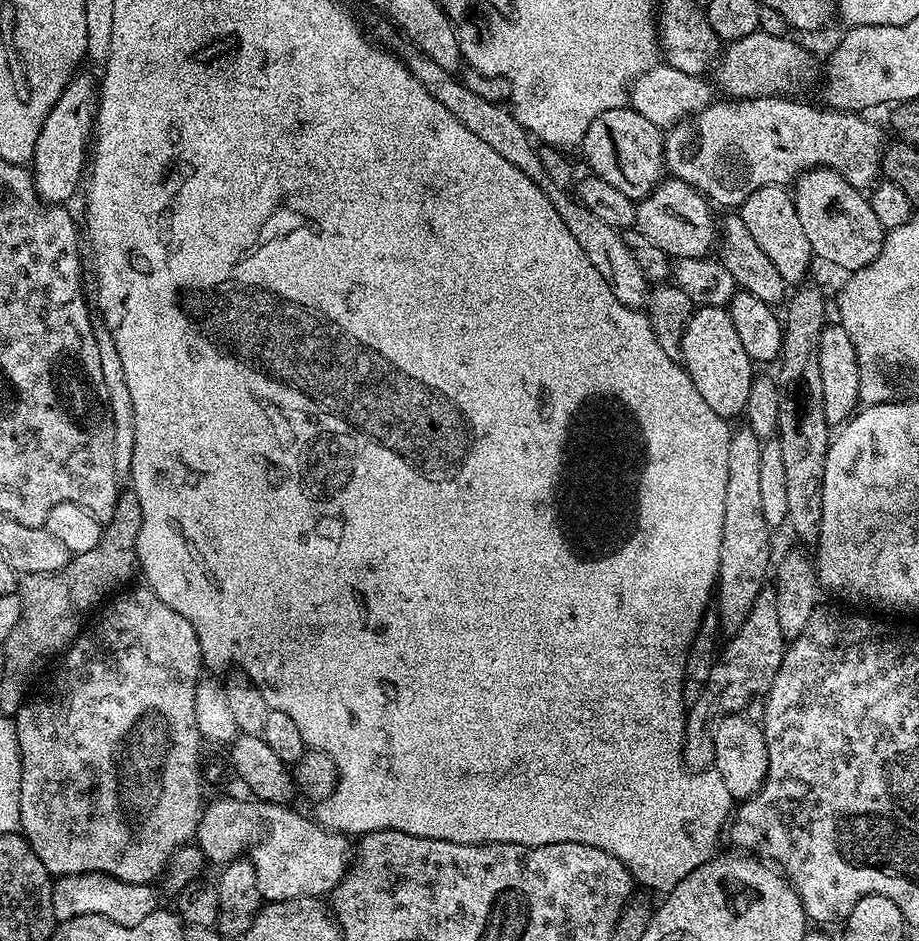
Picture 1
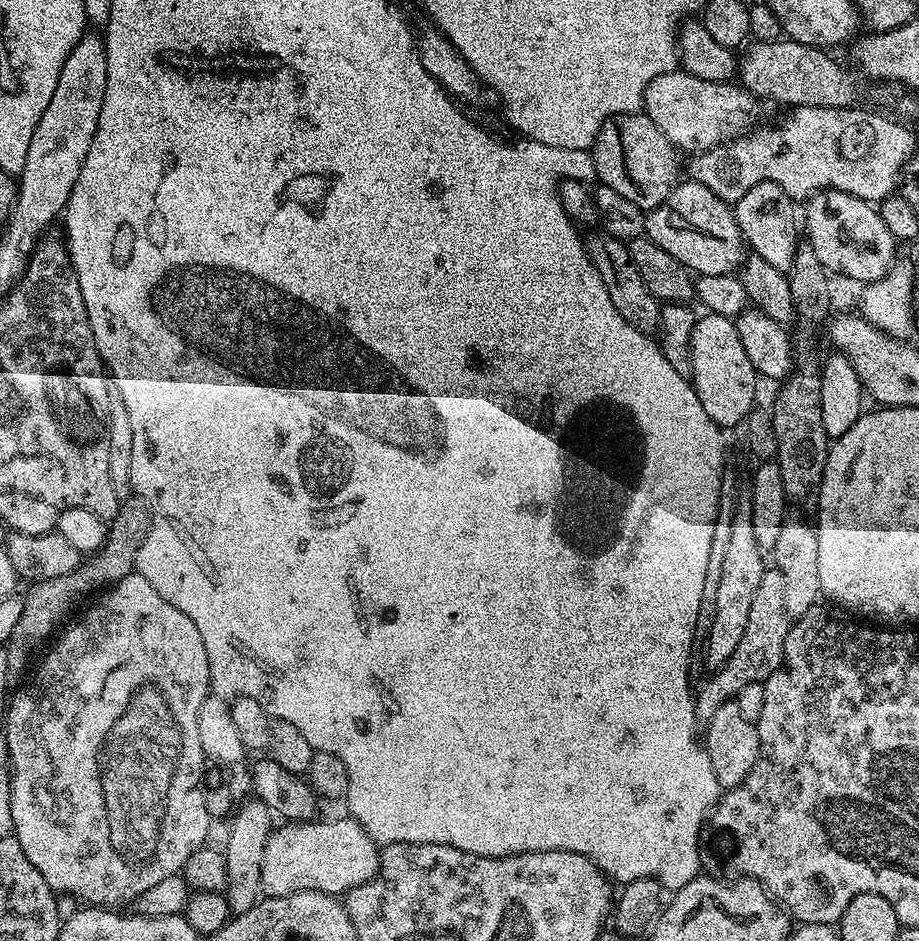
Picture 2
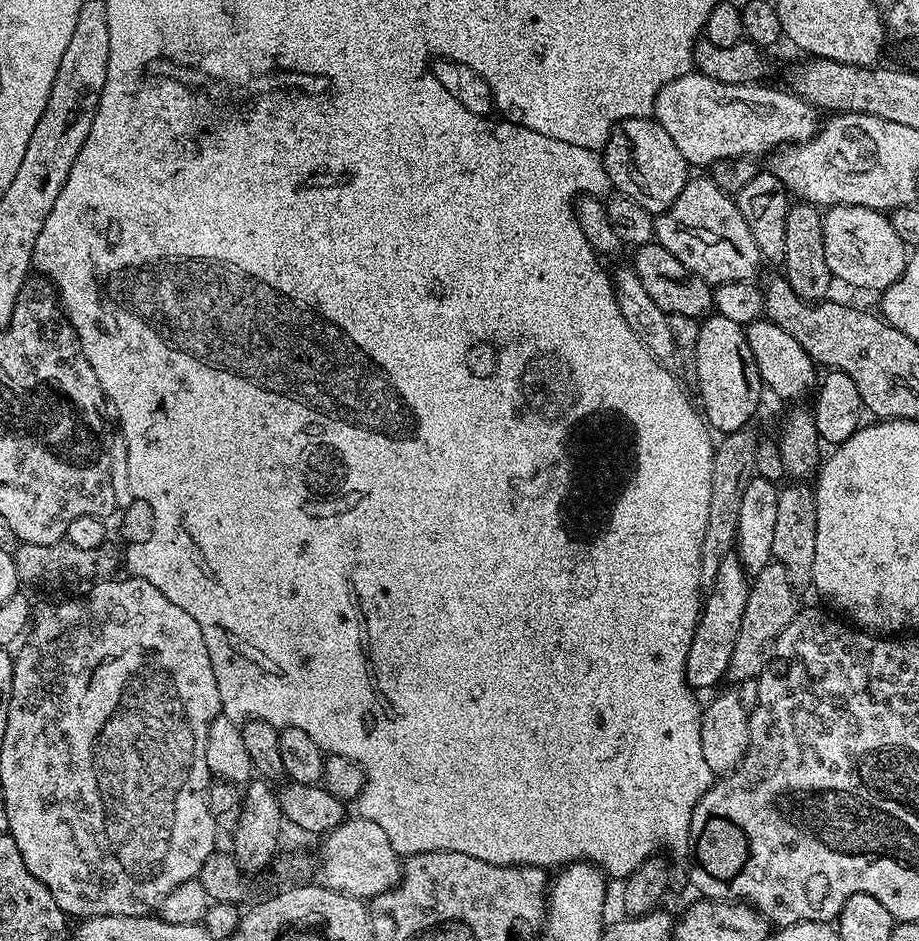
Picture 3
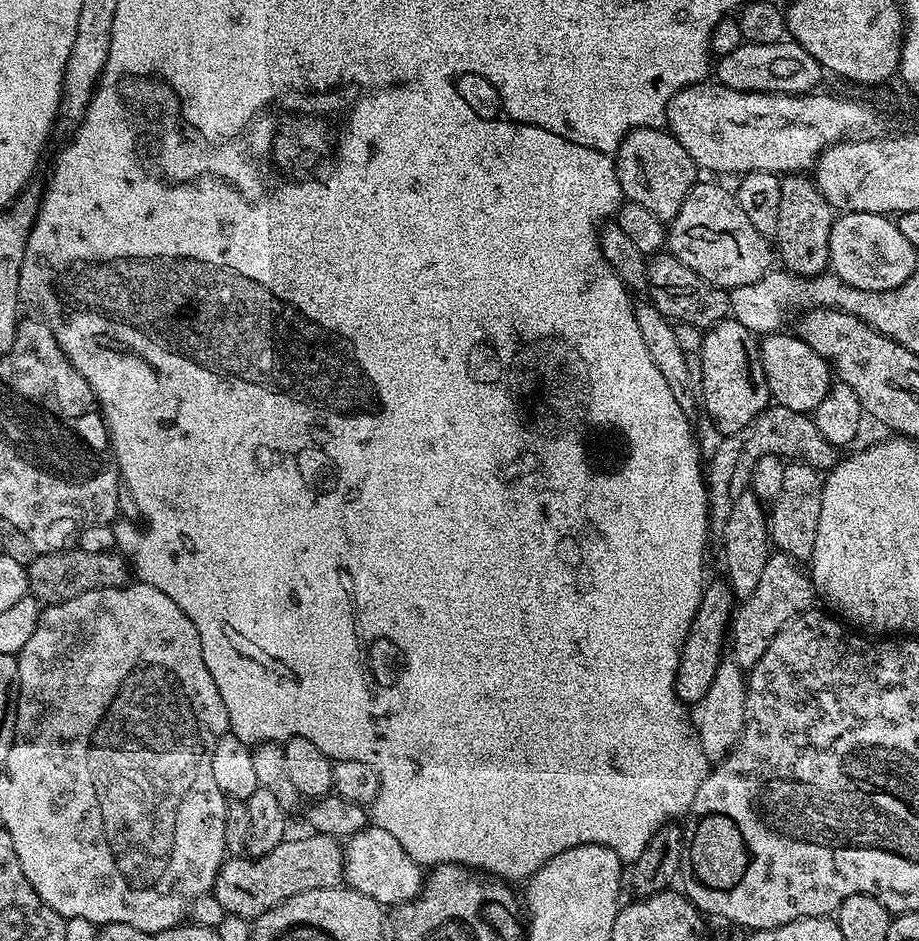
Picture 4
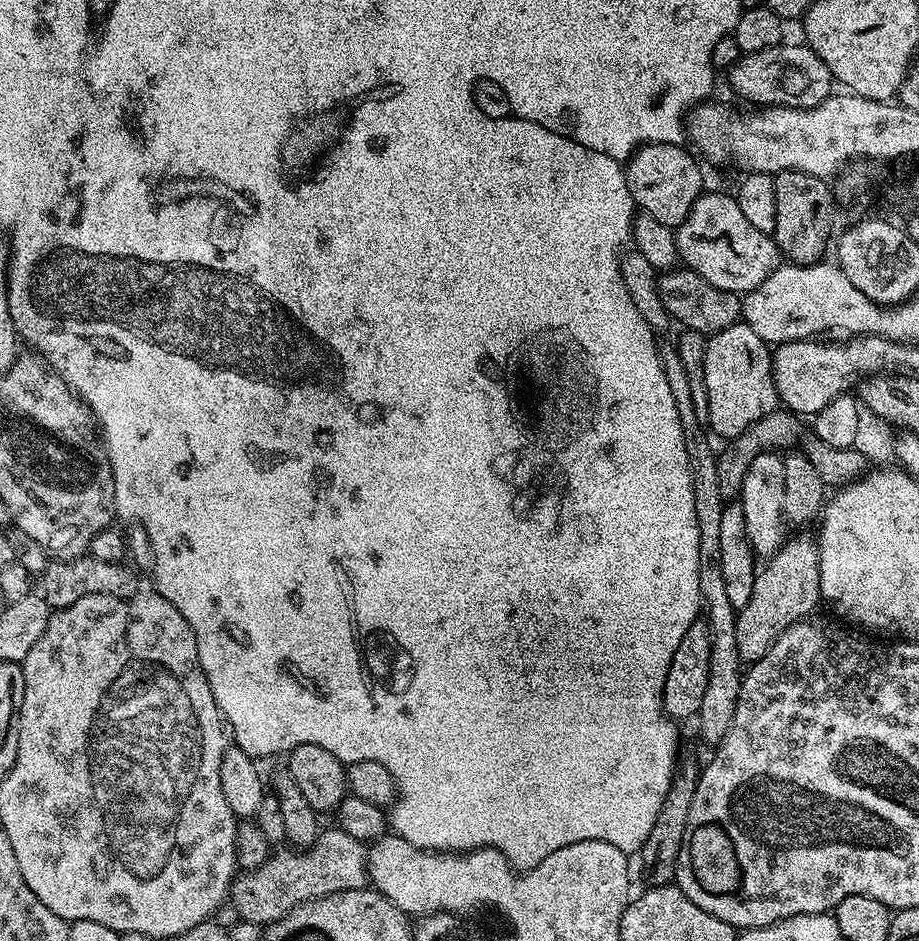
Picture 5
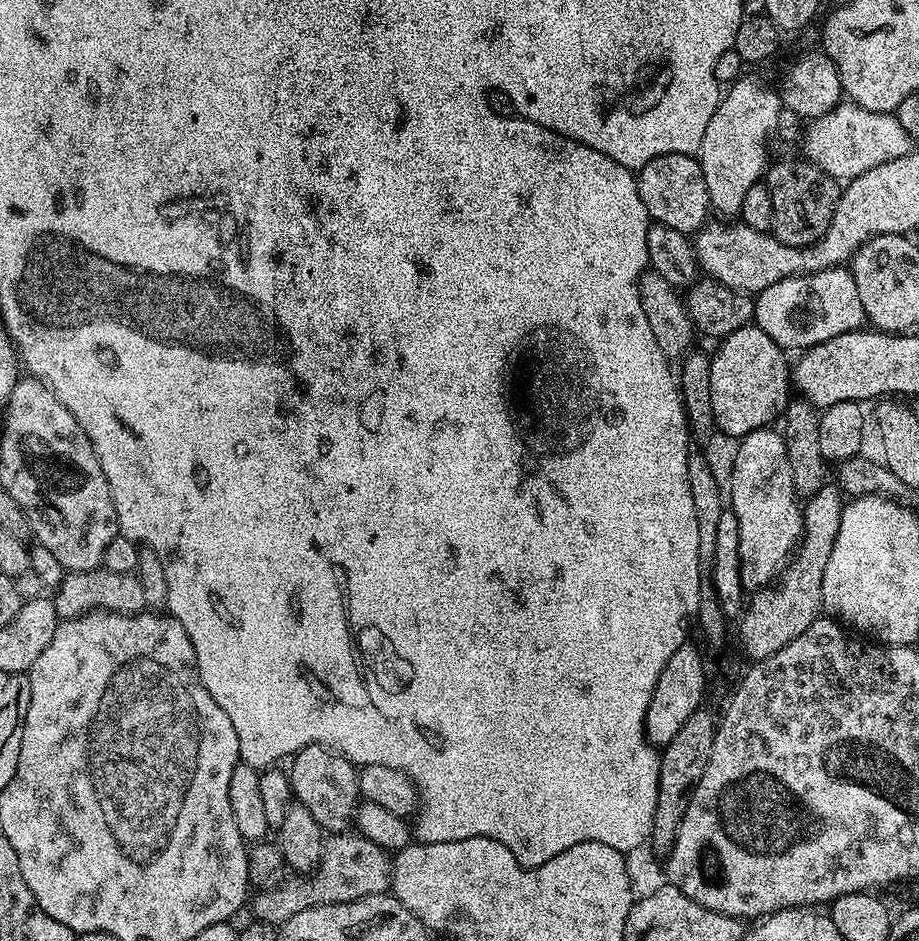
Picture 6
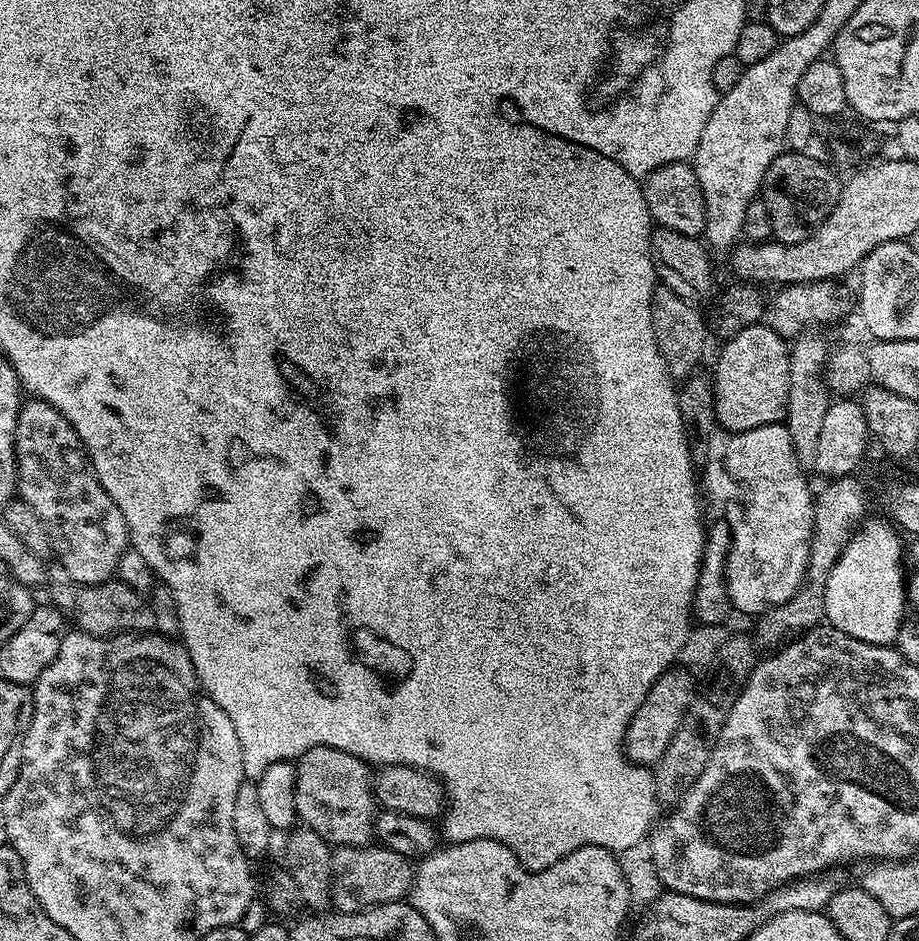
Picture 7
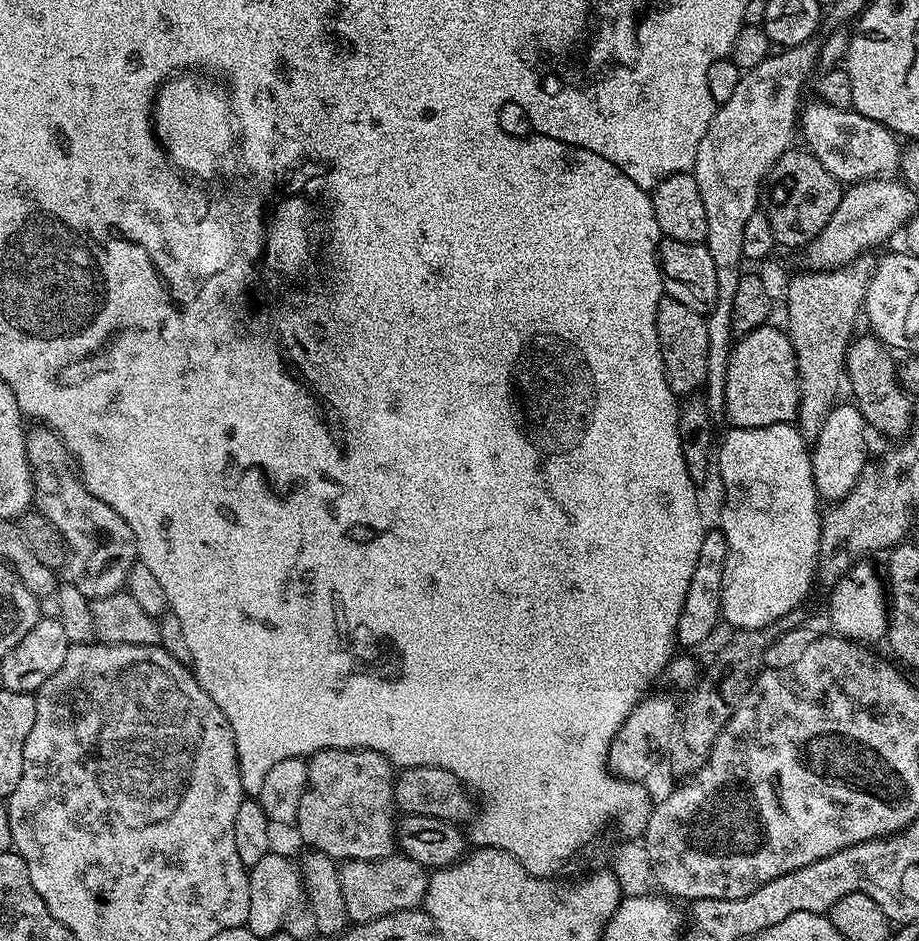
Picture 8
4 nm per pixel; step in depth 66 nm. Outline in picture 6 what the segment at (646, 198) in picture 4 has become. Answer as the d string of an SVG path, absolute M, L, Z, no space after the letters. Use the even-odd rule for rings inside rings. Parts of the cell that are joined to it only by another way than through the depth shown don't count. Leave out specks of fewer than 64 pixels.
M666 154L654 158L635 173L634 183L638 186L641 208L648 211L655 223L665 224L685 234L695 234L709 219L706 178L702 178L702 166L695 155Z

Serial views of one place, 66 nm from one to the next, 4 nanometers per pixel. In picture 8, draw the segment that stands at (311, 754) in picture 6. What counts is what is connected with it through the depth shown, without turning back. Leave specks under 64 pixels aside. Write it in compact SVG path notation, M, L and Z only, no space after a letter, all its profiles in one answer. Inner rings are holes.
M327 748L321 752L314 752L308 760L308 785L302 794L302 802L298 802L298 818L294 825L295 831L300 831L300 836L308 843L307 847L309 849L326 854L331 860L337 862L346 860L381 860L384 856L393 855L394 849L397 847L396 825L398 823L398 809L394 798L395 785L394 765L381 752L366 750L365 748Z

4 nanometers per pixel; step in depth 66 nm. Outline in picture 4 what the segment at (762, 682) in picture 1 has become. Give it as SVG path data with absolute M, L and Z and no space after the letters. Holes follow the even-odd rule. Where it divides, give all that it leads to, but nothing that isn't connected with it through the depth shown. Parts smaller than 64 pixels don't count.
M773 551L768 557L766 567L762 570L762 579L754 589L754 594L743 597L744 604L735 609L732 623L730 625L730 656L731 659L738 662L738 666L745 670L750 670L766 654L772 639L783 630L794 617L801 612L809 611L813 607L812 596L814 600L814 589L812 587L812 577L807 571L802 569L801 561L794 559L793 556L787 556L784 552Z

